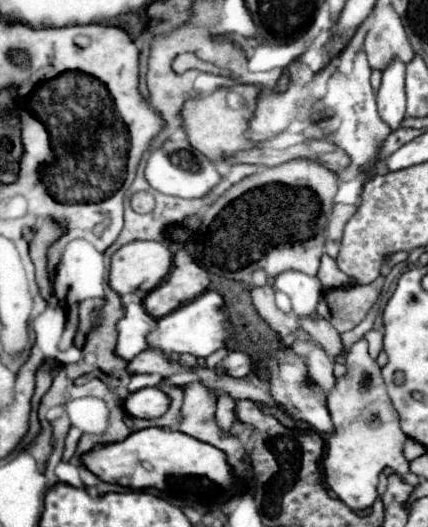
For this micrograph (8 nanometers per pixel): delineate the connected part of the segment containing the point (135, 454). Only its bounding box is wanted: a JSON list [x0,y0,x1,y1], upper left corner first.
[81,429,245,511]

